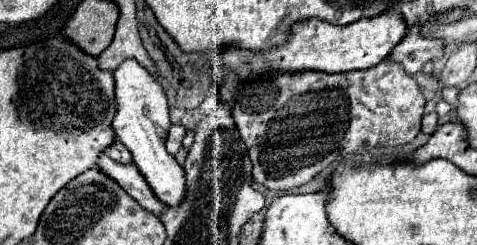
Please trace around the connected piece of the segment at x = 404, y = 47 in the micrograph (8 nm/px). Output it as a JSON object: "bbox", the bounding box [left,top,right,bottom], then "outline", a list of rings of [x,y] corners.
{"bbox":[387,28,444,74],"outline":[[[411,28],[409,34],[391,50],[387,56],[391,62],[401,64],[407,74],[415,74],[423,68],[425,62],[443,54],[444,42],[425,40],[419,36],[419,28]]]}

